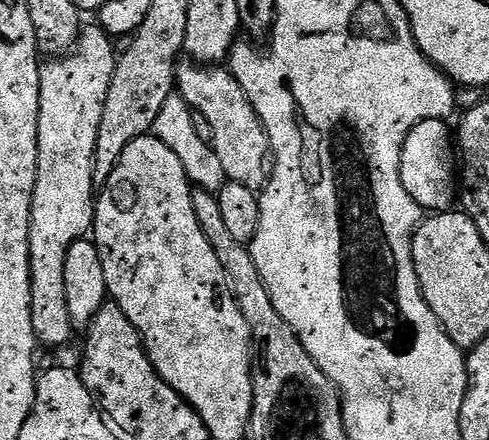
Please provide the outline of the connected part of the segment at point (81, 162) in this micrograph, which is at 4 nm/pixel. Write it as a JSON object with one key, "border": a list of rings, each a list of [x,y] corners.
{"border":[[[86,23],[82,26],[82,32],[78,34],[78,41],[69,53],[47,60],[40,68],[40,119],[38,120],[38,170],[36,171],[36,187],[32,199],[32,211],[30,212],[30,290],[32,291],[32,327],[39,346],[47,345],[50,349],[58,349],[73,339],[76,326],[72,323],[72,315],[68,312],[68,291],[64,287],[64,259],[68,259],[68,247],[72,247],[78,241],[89,238],[94,227],[94,211],[96,208],[96,186],[94,183],[94,156],[96,155],[96,135],[100,131],[100,118],[104,115],[104,103],[108,99],[108,87],[112,87],[112,75],[118,66],[115,42],[109,33],[102,30],[97,23]]]}

